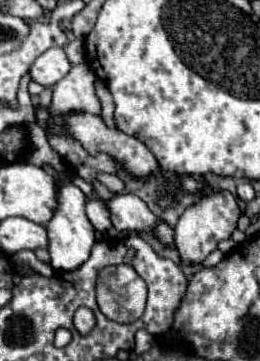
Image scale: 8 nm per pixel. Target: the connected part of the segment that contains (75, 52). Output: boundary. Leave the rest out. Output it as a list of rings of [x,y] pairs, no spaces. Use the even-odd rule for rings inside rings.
[[[72,40],[72,42],[68,42],[68,44],[64,46],[64,52],[66,52],[66,56],[68,56],[68,60],[70,60],[72,64],[82,64],[82,62],[86,60],[86,56],[84,56],[84,42],[82,42],[82,40]]]

